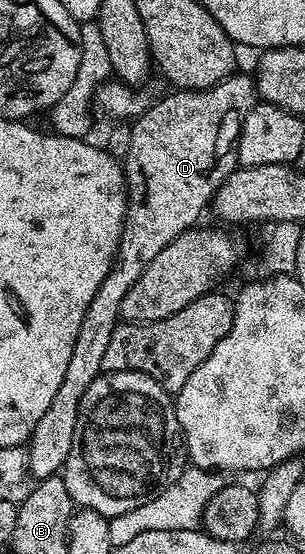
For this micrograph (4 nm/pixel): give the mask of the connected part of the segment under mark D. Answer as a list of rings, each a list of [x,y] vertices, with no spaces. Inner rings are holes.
[[[233,74],[227,76],[220,84],[215,84],[212,88],[203,90],[172,90],[172,93],[170,93],[165,100],[157,99],[152,107],[147,108],[141,116],[137,116],[131,121],[133,134],[131,135],[129,153],[122,159],[124,181],[128,183],[128,209],[124,215],[124,229],[122,230],[120,241],[118,242],[116,261],[112,264],[110,274],[106,274],[102,286],[98,286],[98,294],[94,294],[90,306],[86,306],[86,314],[82,318],[82,330],[74,342],[74,350],[70,354],[70,366],[66,366],[66,375],[62,377],[62,386],[58,386],[58,394],[54,394],[54,402],[50,402],[50,410],[46,410],[46,414],[42,414],[42,419],[39,420],[38,426],[34,426],[34,430],[32,431],[32,439],[29,440],[26,445],[26,451],[28,453],[28,471],[37,481],[42,481],[57,475],[68,460],[68,455],[70,454],[72,443],[74,442],[74,430],[76,429],[76,423],[78,422],[78,406],[82,406],[82,394],[86,394],[86,390],[90,390],[90,382],[94,382],[94,378],[101,375],[102,369],[100,363],[106,354],[106,346],[110,343],[110,334],[114,334],[116,325],[121,323],[120,307],[122,306],[122,298],[126,298],[126,293],[130,291],[130,286],[134,286],[134,282],[138,282],[138,278],[142,278],[142,270],[146,270],[146,266],[150,262],[154,262],[155,256],[158,255],[161,250],[166,250],[166,246],[170,246],[170,242],[174,242],[174,238],[178,238],[178,234],[187,232],[190,228],[197,227],[199,220],[196,219],[203,214],[204,208],[206,212],[216,191],[220,189],[221,184],[224,183],[224,180],[228,175],[238,167],[236,142],[240,138],[240,127],[244,121],[245,114],[258,102],[258,93],[253,77],[251,75],[240,75],[241,74]]]

